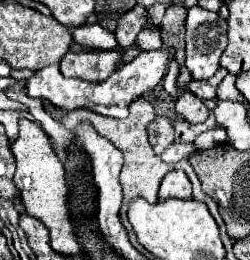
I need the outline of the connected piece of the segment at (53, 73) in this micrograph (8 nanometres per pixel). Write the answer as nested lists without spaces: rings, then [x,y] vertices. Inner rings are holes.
[[[166,48],[162,50],[150,50],[150,52],[140,52],[130,64],[120,66],[116,72],[112,72],[102,84],[100,82],[88,82],[79,78],[66,78],[59,70],[59,63],[47,66],[38,70],[26,84],[26,92],[30,98],[40,98],[48,100],[52,106],[62,108],[62,110],[76,110],[76,108],[86,108],[102,116],[110,118],[124,118],[128,116],[128,104],[142,94],[154,90],[160,80],[166,74],[170,54]]]

